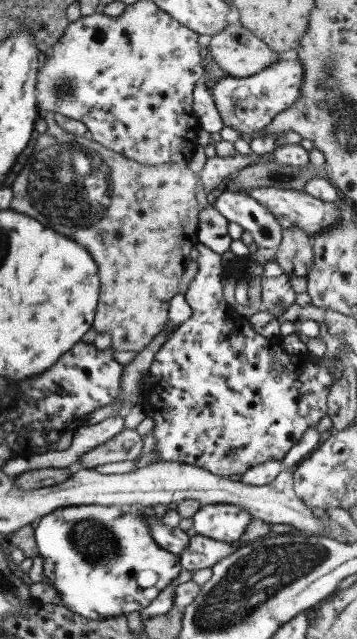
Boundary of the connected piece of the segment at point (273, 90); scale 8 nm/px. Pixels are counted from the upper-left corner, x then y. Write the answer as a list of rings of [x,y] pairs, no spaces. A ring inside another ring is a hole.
[[[298,59],[278,60],[248,77],[233,78],[225,74],[209,87],[209,92],[223,125],[248,138],[263,130],[279,111],[284,111],[299,98],[302,76],[303,67]]]

